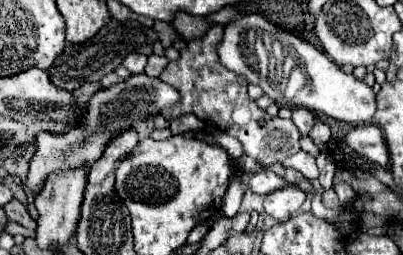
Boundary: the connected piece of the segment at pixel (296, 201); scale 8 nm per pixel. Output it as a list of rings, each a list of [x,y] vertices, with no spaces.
[[[288,184],[282,190],[274,190],[266,196],[264,212],[276,220],[286,220],[298,214],[304,200],[306,200],[306,194],[300,188]]]

